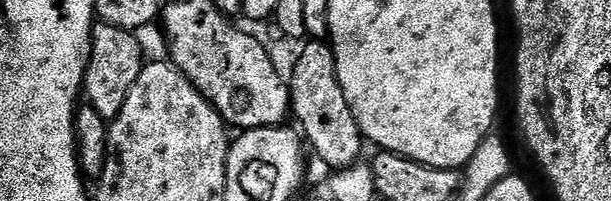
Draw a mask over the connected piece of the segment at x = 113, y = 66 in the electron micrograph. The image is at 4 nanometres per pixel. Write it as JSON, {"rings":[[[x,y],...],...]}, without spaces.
{"rings":[[[99,21],[90,31],[90,43],[92,52],[86,69],[84,98],[103,119],[113,120],[120,112],[132,84],[136,84],[136,76],[140,76],[144,65],[142,49],[137,33],[103,21]]]}

